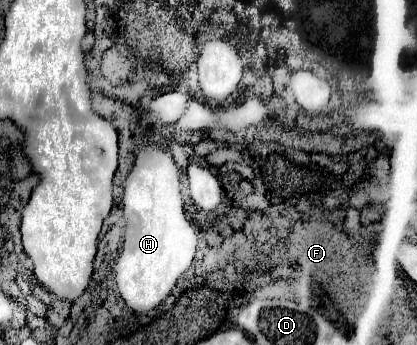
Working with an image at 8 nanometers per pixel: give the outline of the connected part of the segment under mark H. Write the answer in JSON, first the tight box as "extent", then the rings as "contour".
{"extent":[115,140,199,312],"contour":[[[145,140],[139,144],[135,152],[135,166],[129,172],[125,180],[125,192],[123,192],[123,218],[127,224],[125,232],[125,244],[123,252],[119,254],[115,262],[115,282],[121,292],[121,298],[125,304],[135,310],[135,312],[149,312],[155,306],[159,306],[173,290],[177,284],[179,276],[191,266],[197,240],[199,240],[199,230],[193,222],[187,220],[185,208],[183,208],[183,196],[179,190],[179,176],[177,176],[177,166],[169,154],[169,150],[163,144],[155,144],[151,140]]]}

